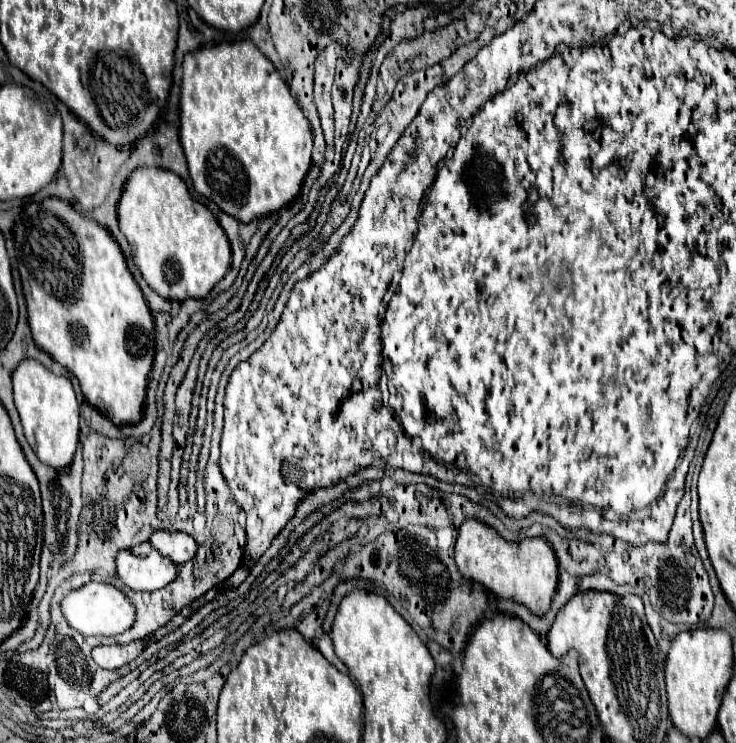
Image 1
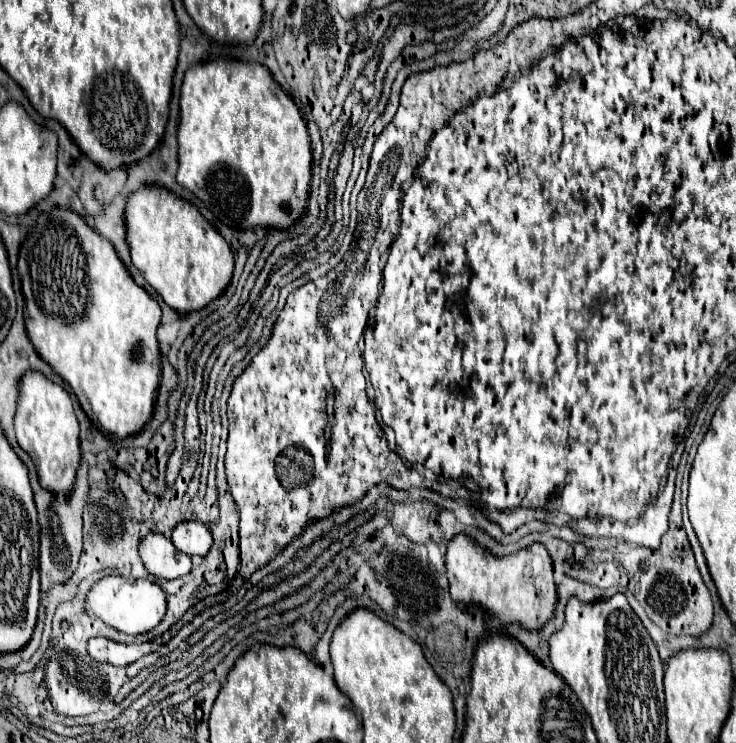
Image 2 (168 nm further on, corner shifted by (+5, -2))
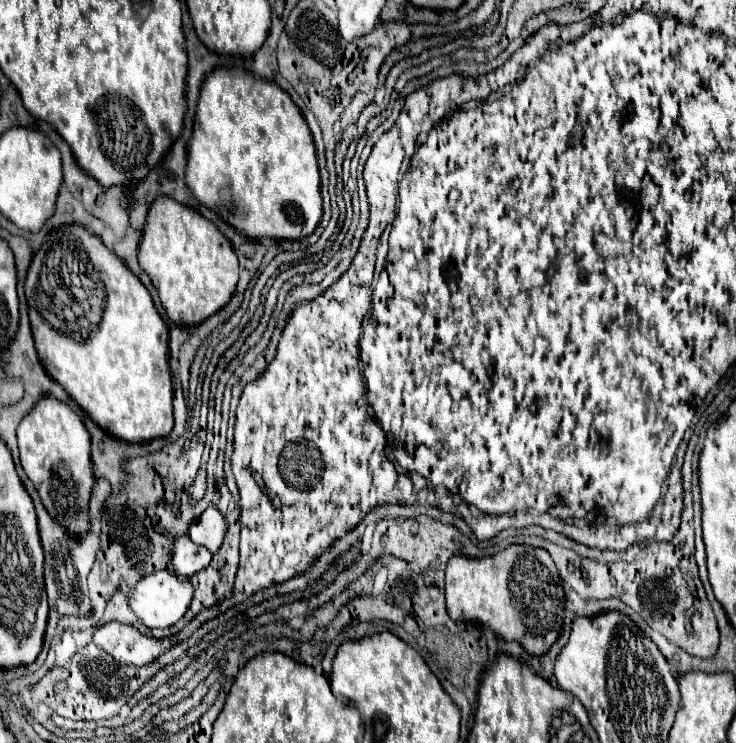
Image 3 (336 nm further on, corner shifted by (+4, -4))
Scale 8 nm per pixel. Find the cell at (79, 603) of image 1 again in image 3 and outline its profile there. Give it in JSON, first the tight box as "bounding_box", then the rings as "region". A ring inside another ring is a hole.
{"bounding_box":[130,570,194,628],"region":[[[162,570],[138,582],[136,590],[130,594],[130,608],[148,628],[166,628],[166,626],[176,624],[186,614],[192,602],[192,594],[194,594],[194,586],[190,578],[182,578],[178,574],[170,574]]]}

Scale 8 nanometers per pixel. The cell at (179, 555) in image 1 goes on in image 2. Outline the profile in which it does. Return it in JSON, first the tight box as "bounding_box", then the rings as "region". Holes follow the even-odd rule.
{"bounding_box":[169,520,213,556],"region":[[[197,520],[177,524],[169,540],[175,542],[175,548],[187,556],[205,556],[213,544],[209,528]]]}

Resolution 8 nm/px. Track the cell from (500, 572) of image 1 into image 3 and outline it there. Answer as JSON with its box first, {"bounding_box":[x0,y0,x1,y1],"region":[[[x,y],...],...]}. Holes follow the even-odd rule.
{"bounding_box":[446,544,564,656],"region":[[[512,544],[506,550],[488,556],[488,558],[466,558],[466,556],[452,556],[446,566],[446,610],[454,622],[478,622],[482,626],[488,626],[494,634],[508,642],[518,642],[528,650],[530,654],[542,656],[546,654],[552,644],[558,640],[564,624],[564,590],[562,580],[558,576],[558,568],[550,554],[544,548],[536,548],[536,576],[530,576],[534,572],[524,572],[524,576],[518,586],[510,586],[512,570],[520,558],[520,554],[532,552],[532,548],[522,544]]]}

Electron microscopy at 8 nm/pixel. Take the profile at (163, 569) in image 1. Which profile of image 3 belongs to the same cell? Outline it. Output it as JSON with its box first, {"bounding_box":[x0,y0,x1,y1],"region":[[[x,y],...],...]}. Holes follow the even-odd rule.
{"bounding_box":[172,536,212,578],"region":[[[180,536],[174,540],[172,564],[176,568],[176,574],[190,578],[198,570],[204,570],[210,564],[210,558],[212,554],[202,546],[196,546],[188,536]]]}

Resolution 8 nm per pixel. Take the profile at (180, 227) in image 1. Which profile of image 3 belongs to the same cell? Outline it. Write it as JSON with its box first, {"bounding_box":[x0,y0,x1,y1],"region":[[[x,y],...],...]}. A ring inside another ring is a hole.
{"bounding_box":[138,196,238,328],"region":[[[168,196],[156,198],[150,206],[138,262],[152,278],[162,306],[176,326],[192,328],[216,314],[228,304],[238,282],[238,258],[228,238],[194,208]]]}

